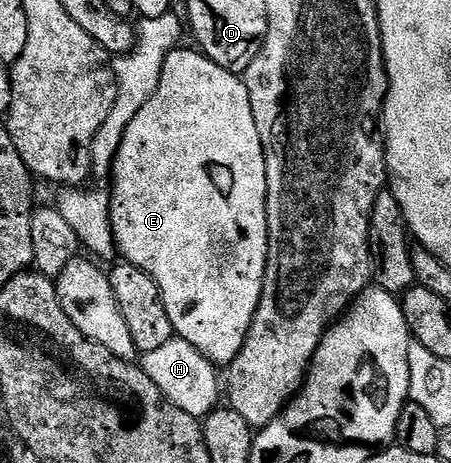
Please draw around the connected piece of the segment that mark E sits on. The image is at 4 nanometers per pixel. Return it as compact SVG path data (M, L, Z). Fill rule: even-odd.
M177 46L166 58L158 90L150 102L138 110L138 115L118 146L116 161L112 167L110 191L112 193L112 229L116 239L116 251L127 263L138 266L158 282L166 314L170 314L172 331L179 339L190 342L211 364L227 366L234 362L238 350L248 337L258 302L262 298L262 282L266 274L268 257L268 231L266 230L266 158L262 150L262 138L258 138L258 126L254 126L254 110L250 110L250 94L243 79L237 73L218 66L199 50Z

